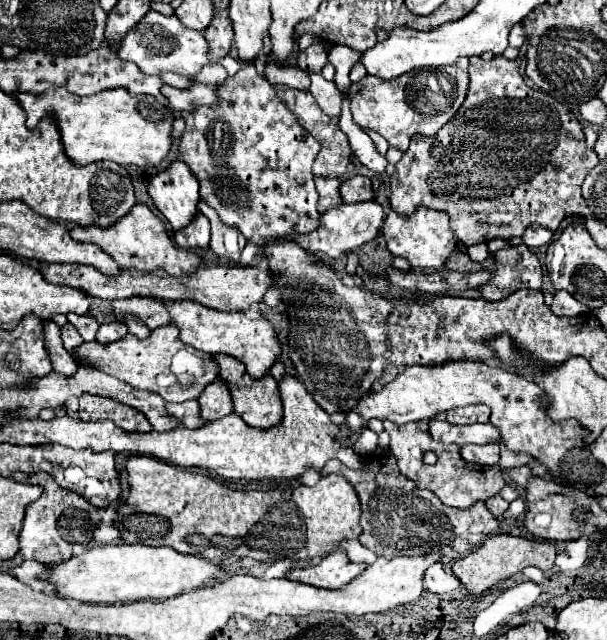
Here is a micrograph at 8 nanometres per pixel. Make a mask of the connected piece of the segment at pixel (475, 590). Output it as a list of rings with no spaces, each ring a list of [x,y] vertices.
[[[493,534],[489,536],[483,546],[475,552],[471,552],[465,558],[459,558],[453,562],[453,574],[461,580],[469,596],[479,596],[485,590],[493,588],[499,580],[505,580],[517,572],[521,572],[525,566],[537,566],[541,570],[549,570],[555,562],[555,544],[547,540],[527,540],[523,536],[511,536],[511,534]]]

